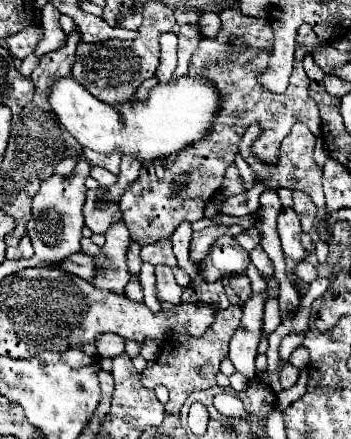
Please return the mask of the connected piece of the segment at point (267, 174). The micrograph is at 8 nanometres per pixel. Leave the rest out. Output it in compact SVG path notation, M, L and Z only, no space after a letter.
M296 123L296 125L292 127L292 131L290 131L290 133L284 137L284 141L282 141L280 159L278 159L278 165L274 165L274 167L272 167L272 165L262 165L256 157L252 157L252 153L250 153L250 143L254 143L258 135L260 135L260 127L258 127L258 125L250 125L250 127L244 131L244 135L242 135L240 143L238 143L238 153L244 157L244 161L246 161L246 163L250 165L250 169L254 171L256 181L262 183L262 185L266 185L266 187L270 187L270 189L282 189L282 187L286 187L286 189L304 191L304 193L310 195L312 203L314 203L318 209L322 209L322 207L324 207L322 167L316 165L314 155L312 155L316 137L310 133L310 129L308 129L304 123Z

